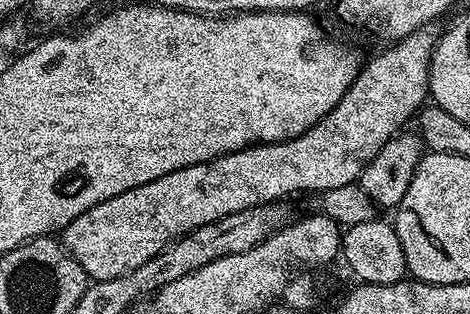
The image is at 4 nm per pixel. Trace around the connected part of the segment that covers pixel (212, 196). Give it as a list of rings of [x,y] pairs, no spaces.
[[[434,21],[423,25],[419,29],[415,29],[415,33],[396,40],[392,45],[386,46],[389,47],[386,51],[379,52],[366,67],[364,64],[358,70],[355,81],[347,89],[347,93],[341,98],[339,105],[335,105],[335,109],[331,109],[331,113],[324,115],[310,131],[304,131],[299,137],[286,139],[283,143],[254,143],[251,147],[244,147],[238,151],[232,151],[226,155],[221,155],[217,159],[209,159],[205,163],[196,163],[190,167],[175,169],[171,173],[167,173],[147,185],[139,185],[135,189],[127,189],[127,193],[119,193],[119,197],[111,197],[99,205],[91,205],[91,209],[87,209],[87,213],[79,213],[79,217],[71,220],[60,232],[59,239],[65,251],[75,261],[79,261],[79,265],[83,265],[83,269],[89,274],[90,280],[96,281],[99,279],[119,277],[120,275],[126,275],[129,271],[139,269],[139,265],[143,265],[143,261],[151,261],[151,257],[158,255],[173,240],[180,239],[181,236],[187,234],[189,231],[199,229],[203,225],[219,221],[231,213],[239,213],[243,209],[251,209],[255,205],[267,205],[268,203],[279,203],[288,200],[290,198],[288,195],[293,195],[296,191],[314,191],[314,193],[320,193],[322,191],[330,191],[331,189],[339,189],[343,185],[357,183],[361,178],[363,169],[373,160],[375,153],[379,153],[379,149],[383,149],[383,145],[387,145],[387,141],[391,141],[399,134],[402,128],[404,128],[401,126],[413,114],[414,118],[422,110],[423,104],[426,102],[424,99],[427,99],[429,95],[429,62],[433,60],[433,50],[436,49],[437,42],[441,40],[442,30],[442,24]]]

